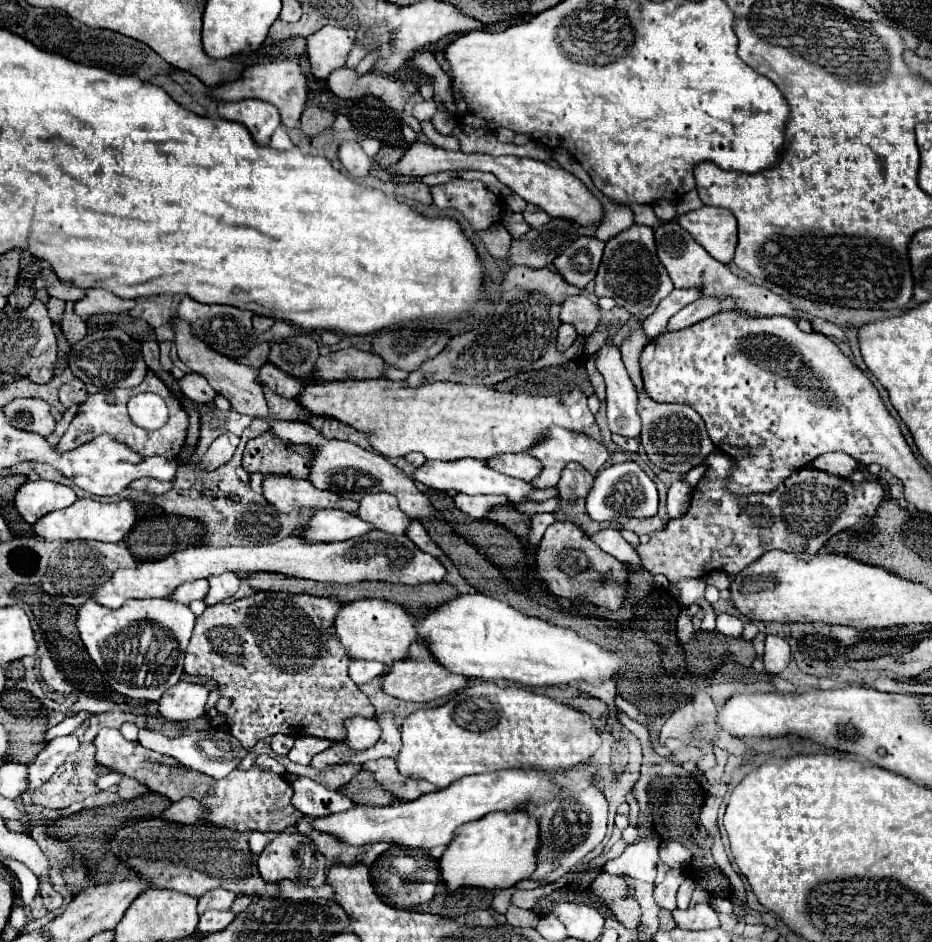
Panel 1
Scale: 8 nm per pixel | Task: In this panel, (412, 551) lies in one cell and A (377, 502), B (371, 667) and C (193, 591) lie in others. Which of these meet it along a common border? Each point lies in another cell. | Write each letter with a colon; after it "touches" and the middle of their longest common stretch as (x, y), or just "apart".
A: touches (389, 532)
B: apart
C: touches (187, 581)

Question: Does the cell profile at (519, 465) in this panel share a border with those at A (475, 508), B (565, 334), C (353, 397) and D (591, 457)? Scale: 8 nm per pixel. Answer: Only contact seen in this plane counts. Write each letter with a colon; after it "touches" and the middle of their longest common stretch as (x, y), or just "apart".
A: apart
B: apart
C: touches (507, 454)
D: touches (539, 461)

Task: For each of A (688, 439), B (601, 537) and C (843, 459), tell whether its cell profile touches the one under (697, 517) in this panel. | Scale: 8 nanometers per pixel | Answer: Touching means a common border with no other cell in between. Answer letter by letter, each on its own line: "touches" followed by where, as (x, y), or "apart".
A: touches (708, 455)
B: touches (637, 555)
C: touches (830, 473)

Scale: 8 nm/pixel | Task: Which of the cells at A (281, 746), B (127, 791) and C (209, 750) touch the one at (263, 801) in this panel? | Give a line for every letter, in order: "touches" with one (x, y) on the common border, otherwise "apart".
A: apart
B: touches (138, 781)
C: touches (184, 765)

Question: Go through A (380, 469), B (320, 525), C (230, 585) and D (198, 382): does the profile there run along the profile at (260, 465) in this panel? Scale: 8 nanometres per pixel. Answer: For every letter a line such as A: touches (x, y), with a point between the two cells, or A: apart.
A: touches (296, 444)
B: apart
C: apart
D: apart

